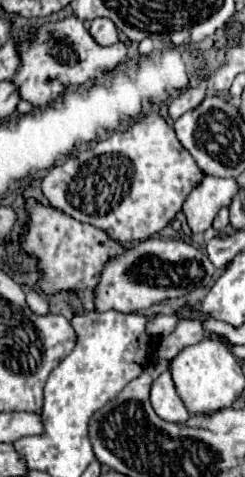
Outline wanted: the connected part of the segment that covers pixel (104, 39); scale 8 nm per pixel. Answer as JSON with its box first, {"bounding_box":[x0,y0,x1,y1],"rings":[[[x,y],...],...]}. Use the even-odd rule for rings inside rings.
{"bounding_box":[90,17,118,45],"rings":[[[96,17],[90,25],[90,35],[100,43],[100,45],[112,45],[118,41],[118,29],[112,23],[112,19],[106,17]]]}

